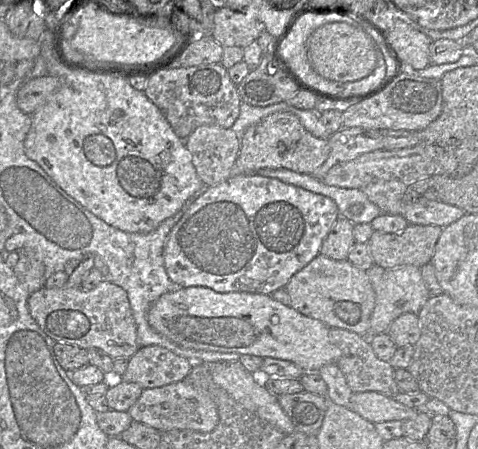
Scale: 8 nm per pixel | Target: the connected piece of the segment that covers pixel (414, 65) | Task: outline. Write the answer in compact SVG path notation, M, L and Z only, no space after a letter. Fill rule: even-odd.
M395 19L388 40L408 69L422 70L430 65L432 40L401 19Z

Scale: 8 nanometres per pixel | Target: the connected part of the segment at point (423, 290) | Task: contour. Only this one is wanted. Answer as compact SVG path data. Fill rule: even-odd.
M373 265L366 273L375 293L375 305L370 318L370 336L386 333L390 324L404 313L418 314L430 295L423 281L421 267L406 265L383 268Z

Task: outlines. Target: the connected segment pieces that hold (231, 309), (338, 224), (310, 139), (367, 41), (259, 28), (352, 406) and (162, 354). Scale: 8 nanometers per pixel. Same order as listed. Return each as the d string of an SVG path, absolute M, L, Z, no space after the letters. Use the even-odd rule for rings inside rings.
M176 287L162 294L148 311L148 322L158 333L185 348L224 353L256 355L262 358L288 360L305 372L317 372L327 364L336 364L341 351L329 340L329 327L307 317L291 306L282 304L270 294L250 292L218 293L209 287Z
M338 217L324 238L320 253L334 260L345 260L355 243L354 224L345 217Z
M275 112L246 129L232 176L256 174L261 169L288 169L311 175L329 156L328 139L317 138L307 131L298 117L290 112Z
M342 17L338 22L332 22L317 28L307 40L307 56L312 68L324 78L339 82L353 82L370 75L377 64L377 48L370 36L370 29L358 20Z
M220 5L211 37L223 47L246 47L263 35L265 25L256 17Z
M373 391L353 393L348 408L372 424L391 420L403 421L415 417L418 412L393 397Z
M158 345L140 347L129 359L125 372L116 378L137 383L143 389L165 386L183 380L193 362Z

